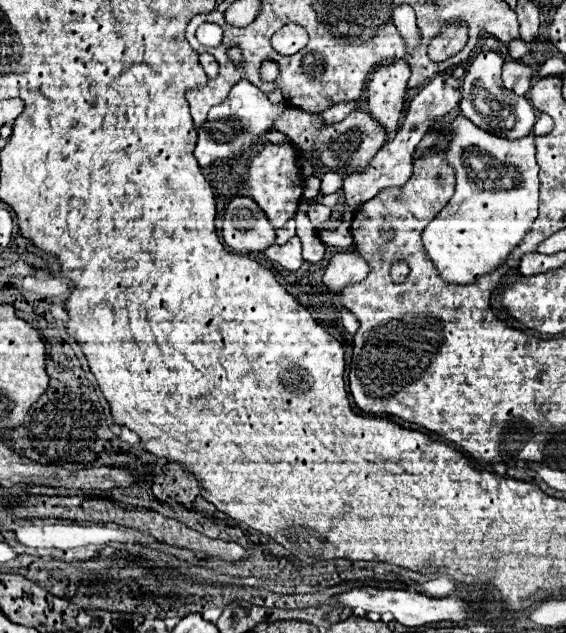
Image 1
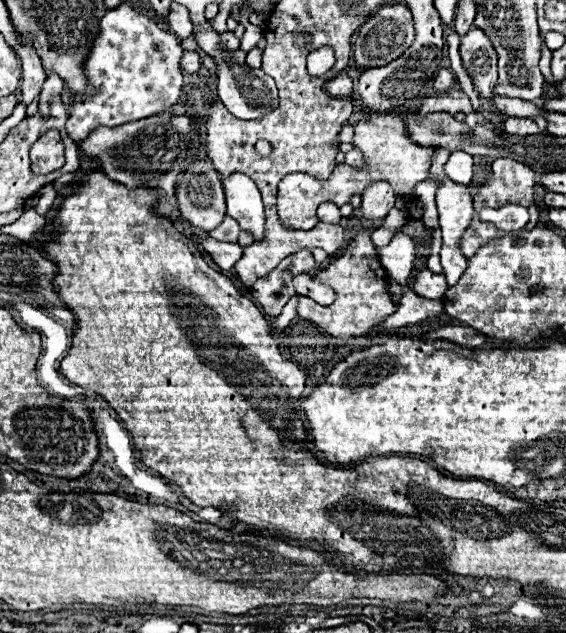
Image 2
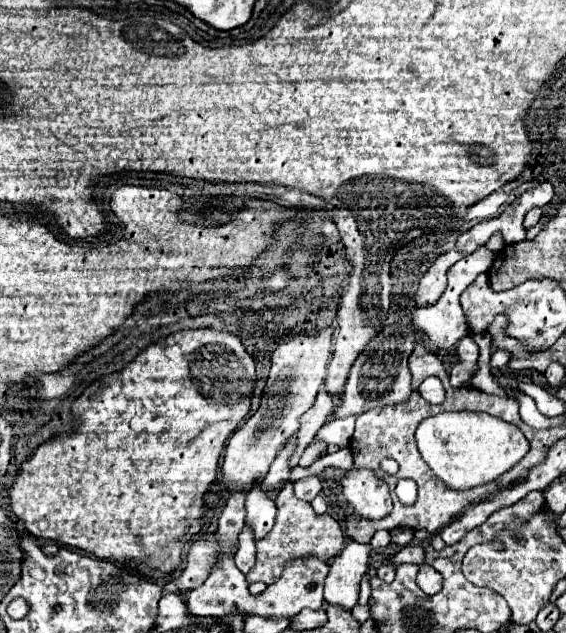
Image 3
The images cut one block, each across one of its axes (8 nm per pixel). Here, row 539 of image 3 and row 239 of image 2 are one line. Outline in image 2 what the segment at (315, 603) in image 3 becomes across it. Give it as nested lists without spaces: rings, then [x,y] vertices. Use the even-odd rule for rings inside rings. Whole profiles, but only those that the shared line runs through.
[[[226,216],[226,220],[224,220],[218,228],[214,228],[214,230],[210,232],[210,236],[216,238],[216,240],[220,240],[220,242],[238,242],[240,232],[242,232],[242,230],[240,230],[238,222],[236,222],[234,218]]]

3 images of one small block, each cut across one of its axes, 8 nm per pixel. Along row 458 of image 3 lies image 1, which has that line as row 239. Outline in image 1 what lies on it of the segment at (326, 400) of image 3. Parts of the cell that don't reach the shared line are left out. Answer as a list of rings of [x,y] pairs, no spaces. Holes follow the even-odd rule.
[[[298,236],[291,238],[286,244],[274,244],[266,248],[264,252],[270,260],[278,262],[280,266],[284,266],[290,272],[296,272],[304,262],[302,257],[302,244]]]

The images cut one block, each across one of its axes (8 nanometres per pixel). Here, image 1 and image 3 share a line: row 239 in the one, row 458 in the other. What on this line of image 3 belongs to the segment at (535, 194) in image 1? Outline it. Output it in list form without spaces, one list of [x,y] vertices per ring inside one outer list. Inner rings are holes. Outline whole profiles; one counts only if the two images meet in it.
[[[442,412],[442,414],[430,416],[418,426],[416,442],[424,462],[452,490],[470,490],[470,488],[494,482],[498,476],[508,472],[528,454],[526,436],[514,424],[508,424],[486,412]]]

